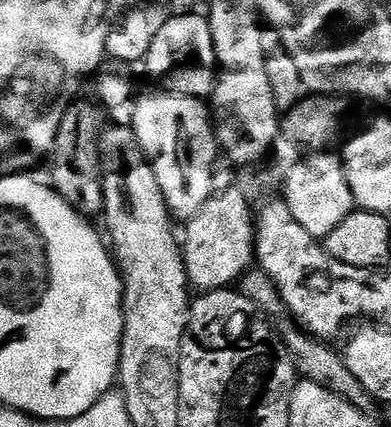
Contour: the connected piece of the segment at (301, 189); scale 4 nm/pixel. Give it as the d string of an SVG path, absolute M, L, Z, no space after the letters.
M317 154L307 156L288 176L283 177L284 195L282 200L287 204L290 214L294 214L301 226L310 235L323 238L330 235L356 208L356 199L348 185L348 178L344 173L344 166L339 155Z

